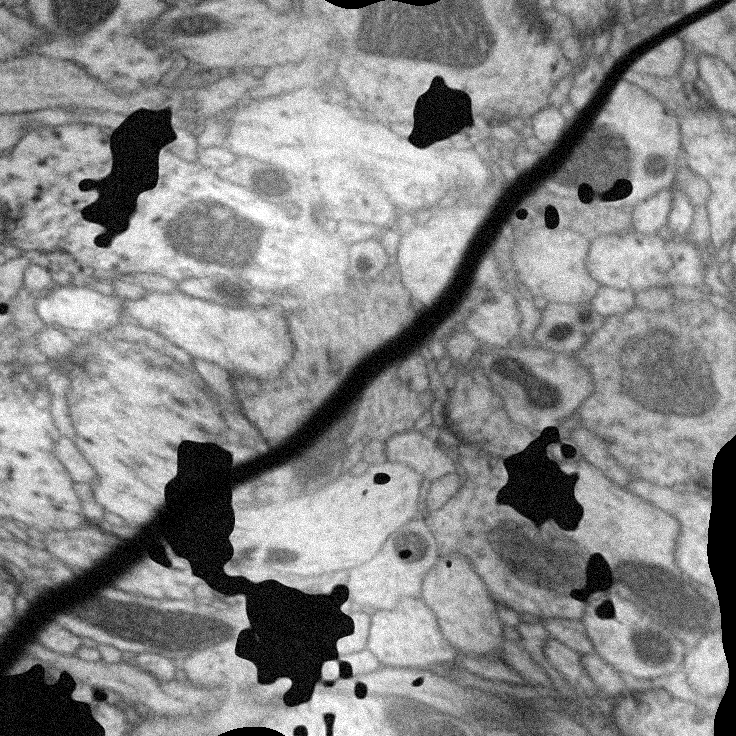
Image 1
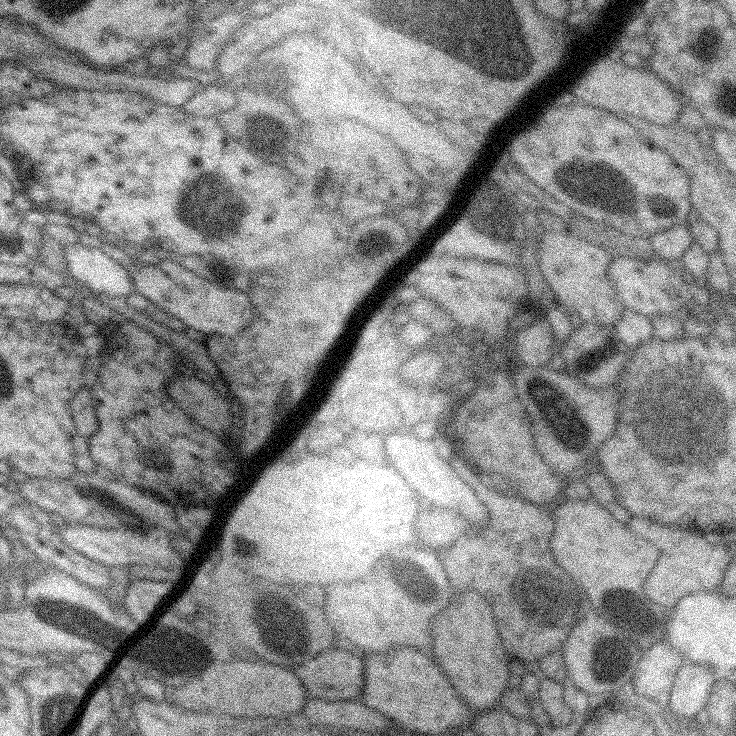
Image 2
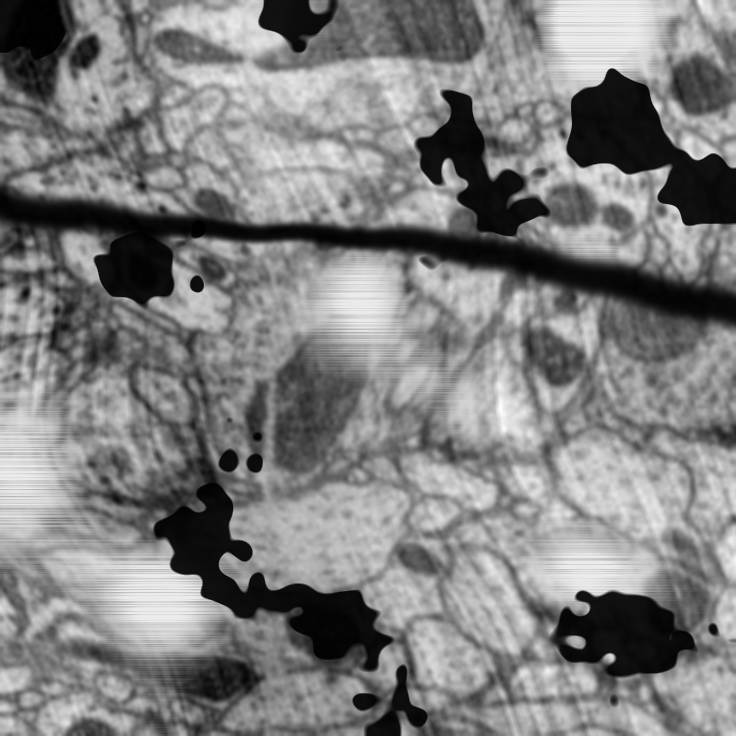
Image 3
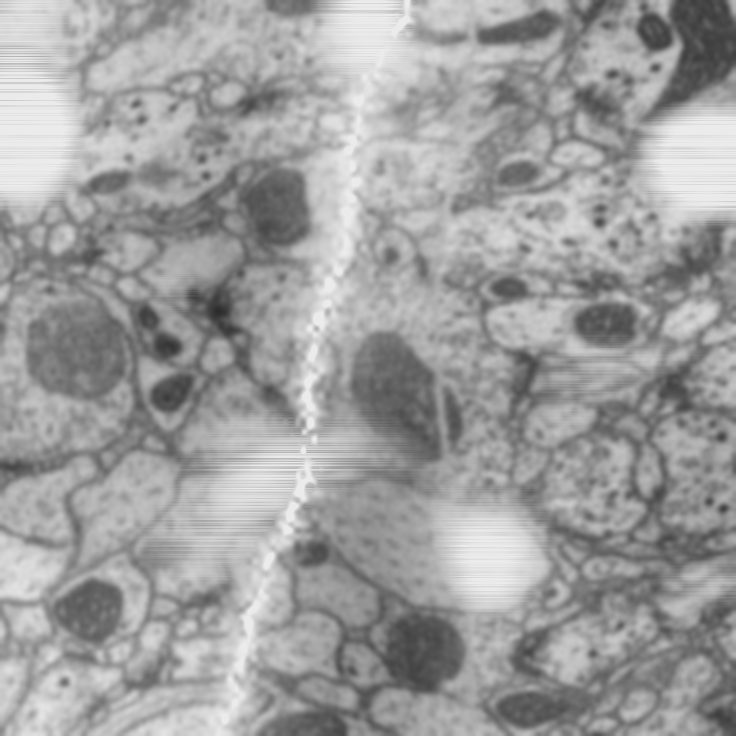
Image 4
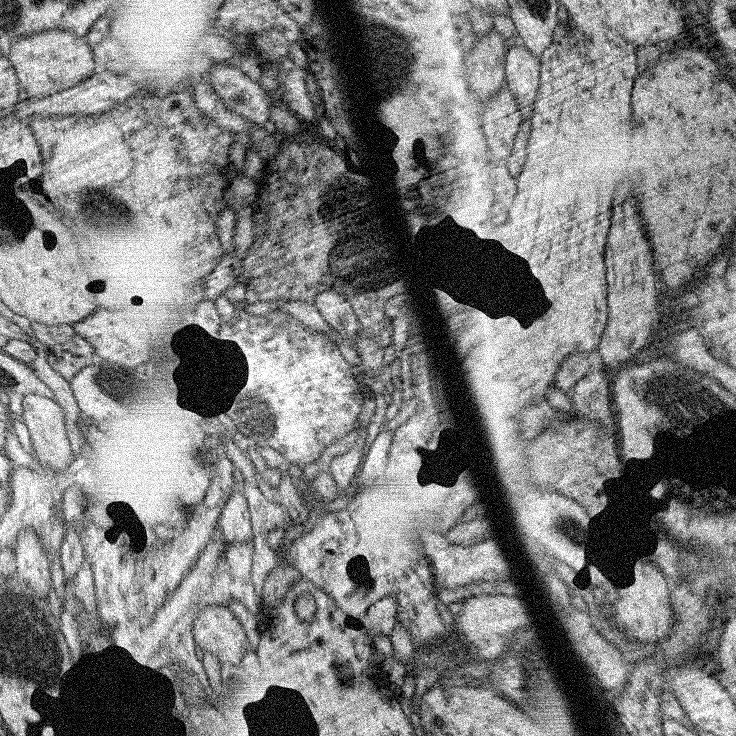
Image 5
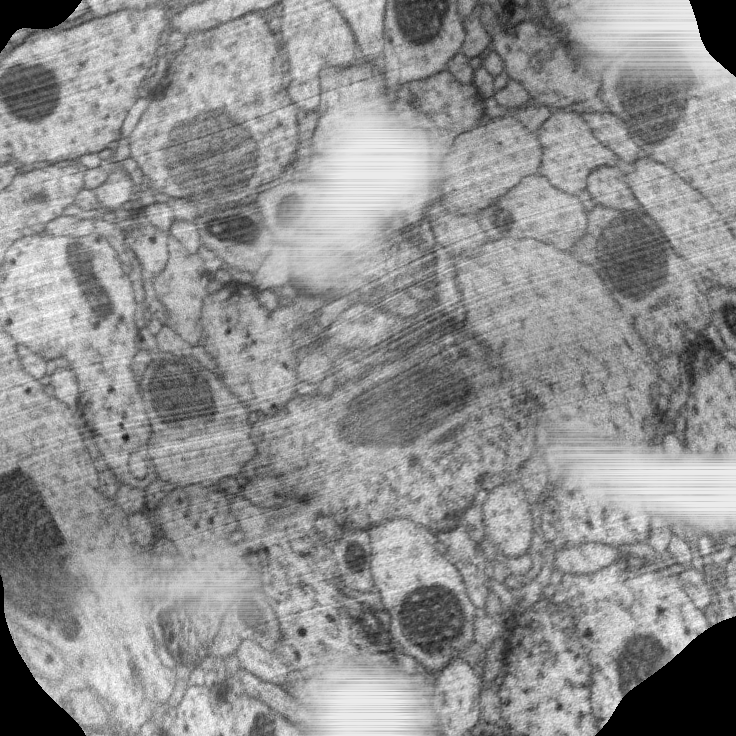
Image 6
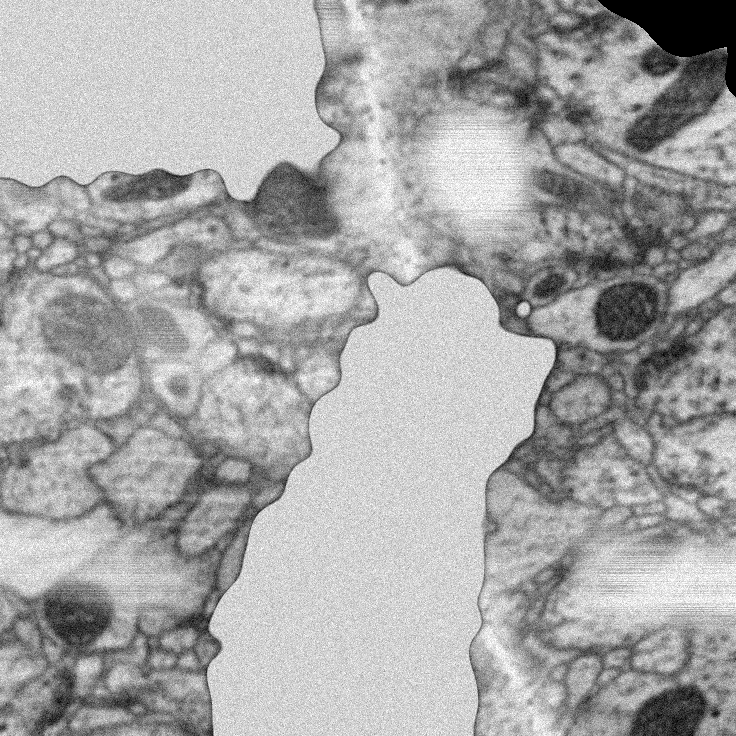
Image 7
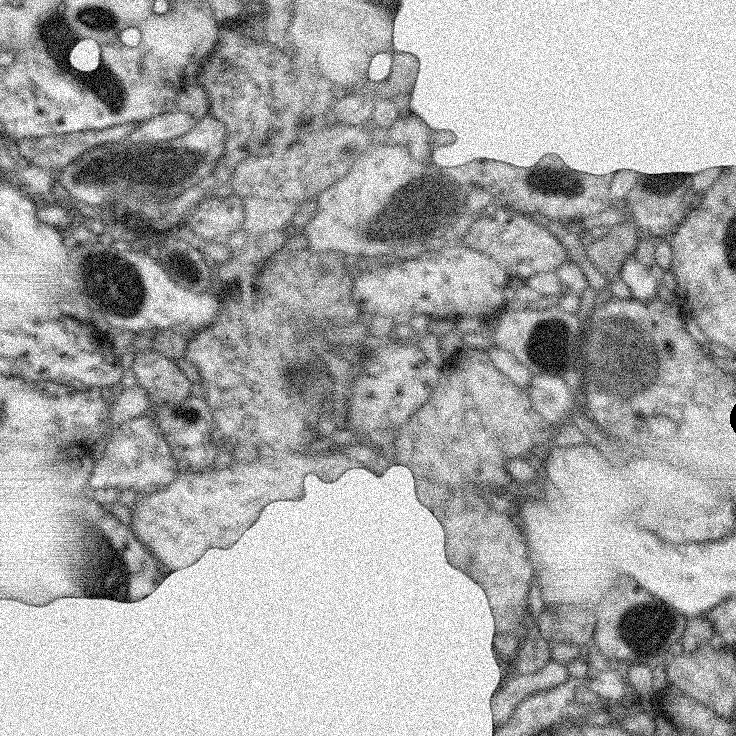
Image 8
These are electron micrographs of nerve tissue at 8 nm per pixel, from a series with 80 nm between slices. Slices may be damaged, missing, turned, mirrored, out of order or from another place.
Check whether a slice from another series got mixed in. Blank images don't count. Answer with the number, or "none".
5

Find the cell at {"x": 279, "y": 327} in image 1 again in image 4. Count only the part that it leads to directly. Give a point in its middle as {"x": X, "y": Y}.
{"x": 580, "y": 328}

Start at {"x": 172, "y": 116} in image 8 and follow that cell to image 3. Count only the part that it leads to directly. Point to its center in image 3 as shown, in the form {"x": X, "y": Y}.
{"x": 165, "y": 177}

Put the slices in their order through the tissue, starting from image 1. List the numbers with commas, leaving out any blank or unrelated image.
1, 2, 3, 4, 6, 7, 8

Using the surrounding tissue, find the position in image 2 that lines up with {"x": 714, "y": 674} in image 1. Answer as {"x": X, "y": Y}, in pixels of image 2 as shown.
{"x": 658, "y": 686}

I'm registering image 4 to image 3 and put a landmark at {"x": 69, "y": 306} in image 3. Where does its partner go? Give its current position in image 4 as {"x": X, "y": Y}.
{"x": 684, "y": 372}

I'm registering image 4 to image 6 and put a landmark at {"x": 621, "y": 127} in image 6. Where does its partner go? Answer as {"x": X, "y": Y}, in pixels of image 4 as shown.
{"x": 317, "y": 702}

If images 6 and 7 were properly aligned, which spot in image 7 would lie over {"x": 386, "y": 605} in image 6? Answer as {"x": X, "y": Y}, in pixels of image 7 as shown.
{"x": 594, "y": 286}

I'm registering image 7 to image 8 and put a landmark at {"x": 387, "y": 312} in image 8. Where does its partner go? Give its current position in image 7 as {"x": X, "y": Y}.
{"x": 330, "y": 309}

